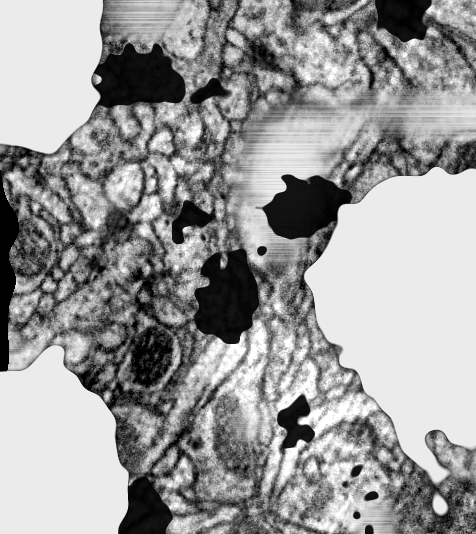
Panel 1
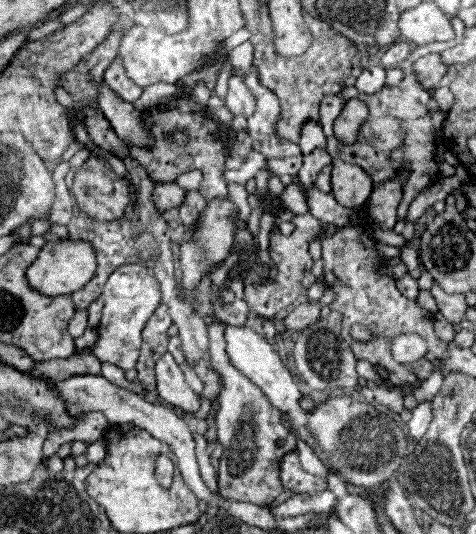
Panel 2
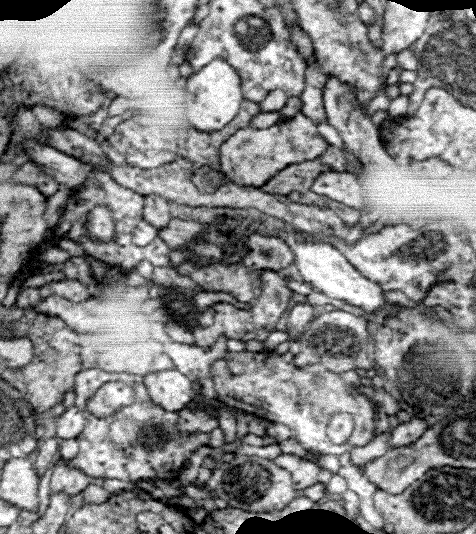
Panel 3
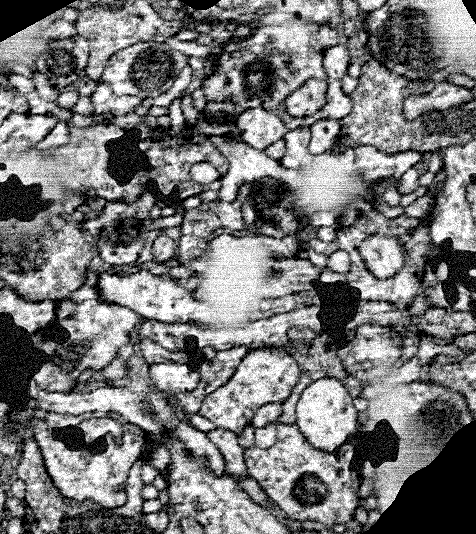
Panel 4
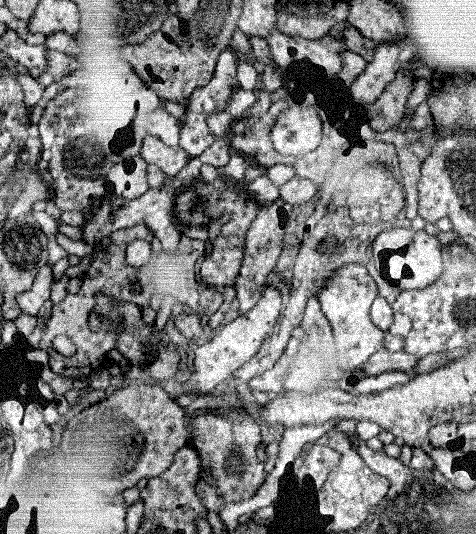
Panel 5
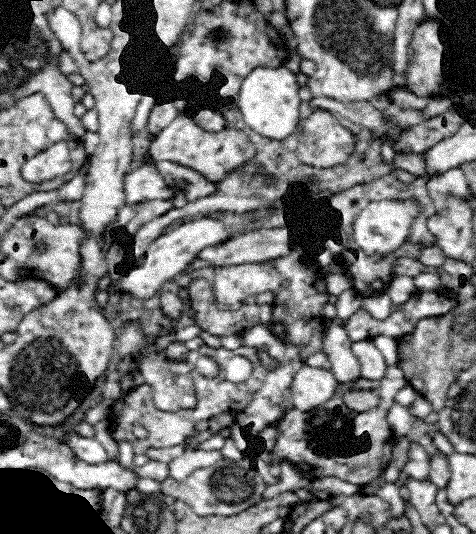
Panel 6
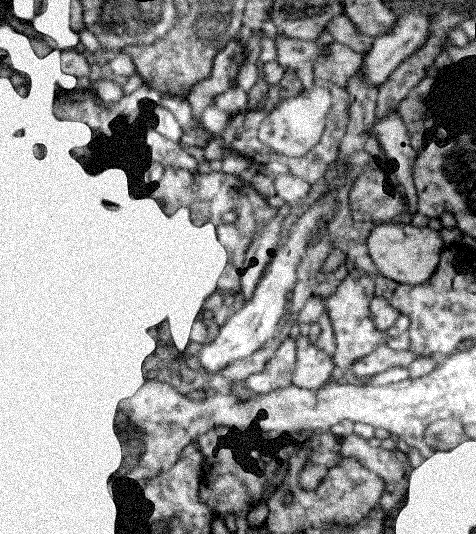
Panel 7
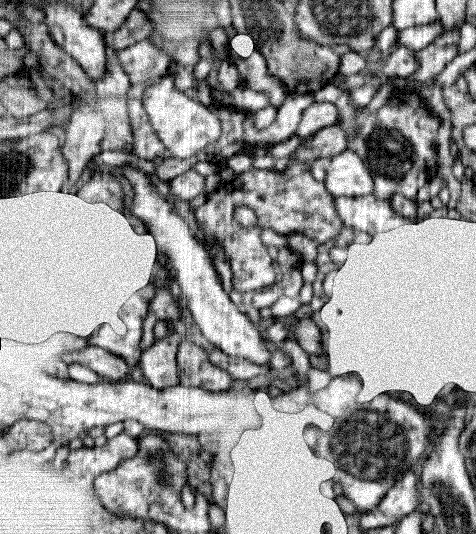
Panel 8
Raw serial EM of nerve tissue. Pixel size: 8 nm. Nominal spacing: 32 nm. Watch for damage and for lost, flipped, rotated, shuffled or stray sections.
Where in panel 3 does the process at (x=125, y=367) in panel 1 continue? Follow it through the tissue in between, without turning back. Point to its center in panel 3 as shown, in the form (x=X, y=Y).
(x=338, y=339)

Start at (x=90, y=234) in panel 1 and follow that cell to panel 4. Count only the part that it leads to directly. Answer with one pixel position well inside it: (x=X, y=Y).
(x=187, y=110)

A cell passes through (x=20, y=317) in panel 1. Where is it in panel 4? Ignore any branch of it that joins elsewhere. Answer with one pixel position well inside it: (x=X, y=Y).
(x=104, y=102)

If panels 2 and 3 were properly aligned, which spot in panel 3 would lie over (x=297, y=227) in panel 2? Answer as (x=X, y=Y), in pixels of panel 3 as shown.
(x=206, y=332)

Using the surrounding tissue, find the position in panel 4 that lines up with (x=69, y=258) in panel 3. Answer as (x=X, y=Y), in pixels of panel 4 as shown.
(x=399, y=214)

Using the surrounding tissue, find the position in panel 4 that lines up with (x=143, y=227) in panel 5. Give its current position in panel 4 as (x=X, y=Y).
(x=227, y=164)

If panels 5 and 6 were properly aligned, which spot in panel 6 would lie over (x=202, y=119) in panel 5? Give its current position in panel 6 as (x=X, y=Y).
(x=379, y=321)

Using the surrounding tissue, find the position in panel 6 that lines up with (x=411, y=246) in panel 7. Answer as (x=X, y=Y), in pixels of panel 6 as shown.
(x=279, y=98)

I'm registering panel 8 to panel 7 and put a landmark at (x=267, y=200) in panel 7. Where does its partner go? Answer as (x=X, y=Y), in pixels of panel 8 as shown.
(x=208, y=200)

